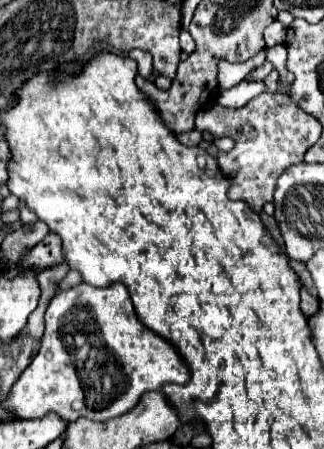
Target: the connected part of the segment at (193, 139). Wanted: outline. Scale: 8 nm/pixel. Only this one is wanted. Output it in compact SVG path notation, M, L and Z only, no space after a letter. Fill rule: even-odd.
M194 128L192 132L188 132L188 136L186 136L186 132L174 134L174 136L178 138L178 142L182 142L182 144L186 144L186 146L198 146L198 144L202 142L202 132L198 132L196 128Z

